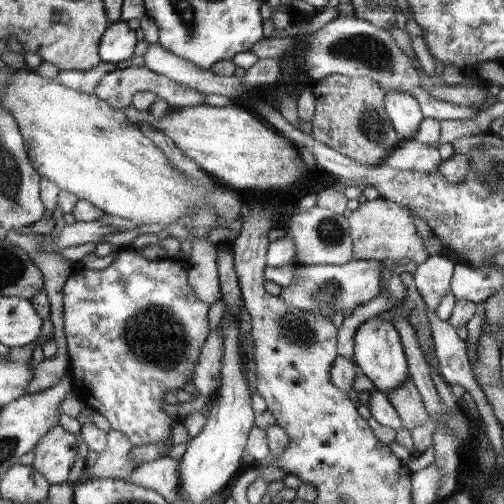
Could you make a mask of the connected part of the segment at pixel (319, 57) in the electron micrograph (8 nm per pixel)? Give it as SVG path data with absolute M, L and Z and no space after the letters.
M339 15L337 18L334 18L332 22L328 22L323 28L320 28L318 32L314 32L314 34L308 36L274 35L266 40L259 40L256 44L253 44L249 51L252 51L259 58L281 58L285 52L289 52L289 50L292 50L293 48L299 50L299 55L301 55L300 67L302 67L304 71L307 71L308 73L310 72L310 77L314 83L330 76L331 74L339 74L352 78L369 78L380 84L385 90L403 90L404 92L408 92L412 96L417 97L425 118L435 118L439 121L474 118L480 111L482 111L468 108L468 106L446 102L432 96L430 92L421 85L418 69L413 65L410 57L408 57L406 53L396 45L396 41L394 41L394 37L392 37L390 31L386 31L385 29L372 25L370 22L355 16Z

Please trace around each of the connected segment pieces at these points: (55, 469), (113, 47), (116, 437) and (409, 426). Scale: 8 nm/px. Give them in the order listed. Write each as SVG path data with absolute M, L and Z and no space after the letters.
M60 424L54 425L33 448L32 466L38 469L51 485L68 482L68 472L76 460L76 446L78 440L74 434L64 430Z
M126 21L110 23L105 35L101 36L101 60L114 63L133 58L134 46L136 46L136 32Z
M111 429L107 434L106 448L99 454L98 461L92 467L86 465L83 476L76 478L78 481L84 477L112 477L127 480L137 466L132 466L128 457L127 437Z
M408 376L406 383L402 387L384 394L386 394L394 409L400 415L402 427L405 430L412 431L414 428L429 424L429 414L419 391L414 385L414 380L410 379L410 376Z

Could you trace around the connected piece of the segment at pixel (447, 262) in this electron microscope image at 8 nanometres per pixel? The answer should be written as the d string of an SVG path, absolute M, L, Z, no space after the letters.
M446 254L430 255L416 266L413 272L414 282L425 306L430 310L436 310L440 306L440 300L448 294L454 267L455 264Z

